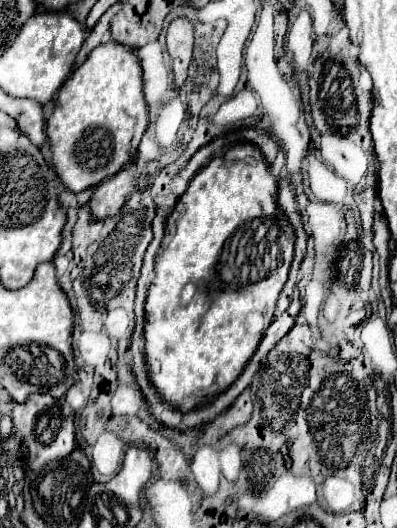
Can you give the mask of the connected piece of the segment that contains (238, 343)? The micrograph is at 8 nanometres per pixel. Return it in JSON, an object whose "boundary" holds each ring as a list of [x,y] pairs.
{"boundary":[[[237,144],[225,152],[223,164],[221,164],[221,158],[213,158],[205,168],[201,168],[201,172],[195,174],[187,192],[179,198],[175,210],[167,218],[165,236],[163,236],[163,242],[161,242],[161,248],[159,248],[159,254],[155,260],[155,280],[149,286],[147,304],[145,304],[145,362],[147,362],[149,380],[153,382],[157,392],[163,396],[163,400],[169,402],[171,406],[181,406],[183,398],[187,404],[187,400],[191,396],[203,396],[203,394],[209,396],[211,390],[215,390],[215,396],[225,392],[245,370],[245,366],[251,360],[251,356],[255,354],[265,330],[273,322],[275,304],[277,304],[279,292],[283,290],[283,284],[287,280],[287,272],[289,272],[289,266],[293,260],[293,244],[295,244],[293,228],[289,226],[289,222],[285,222],[285,216],[281,214],[281,210],[277,206],[277,192],[279,192],[277,180],[271,176],[269,164],[265,162],[259,148],[253,144]]]}

